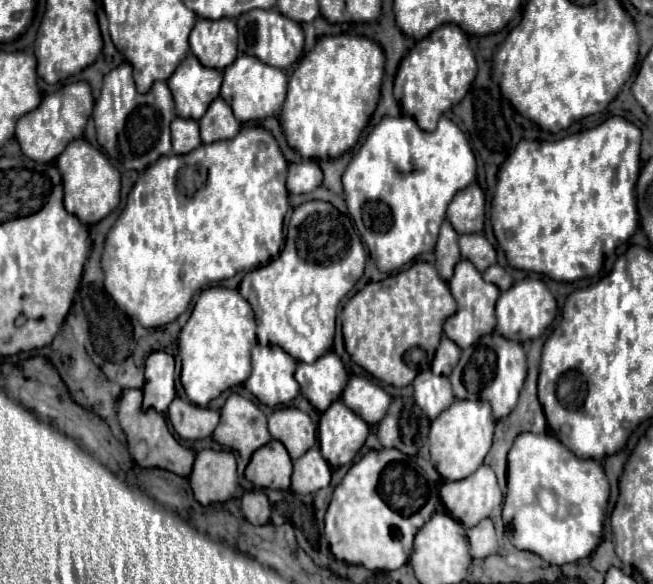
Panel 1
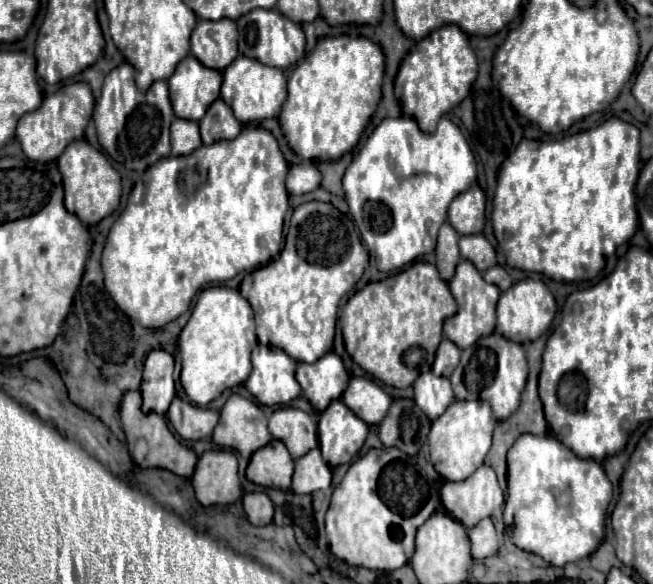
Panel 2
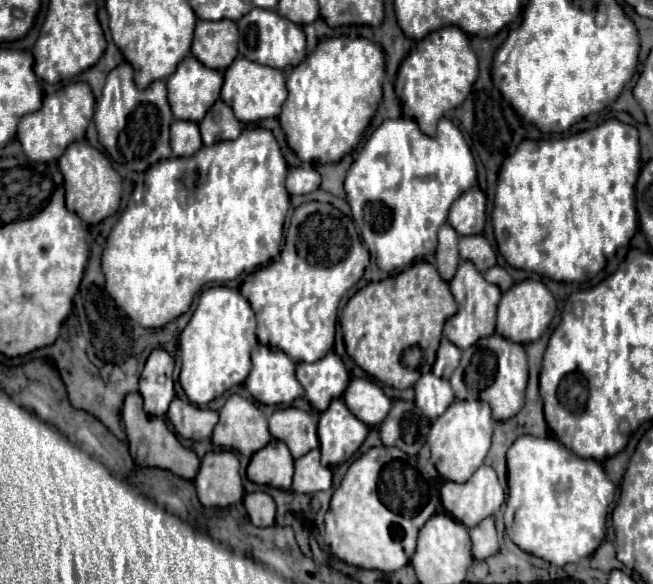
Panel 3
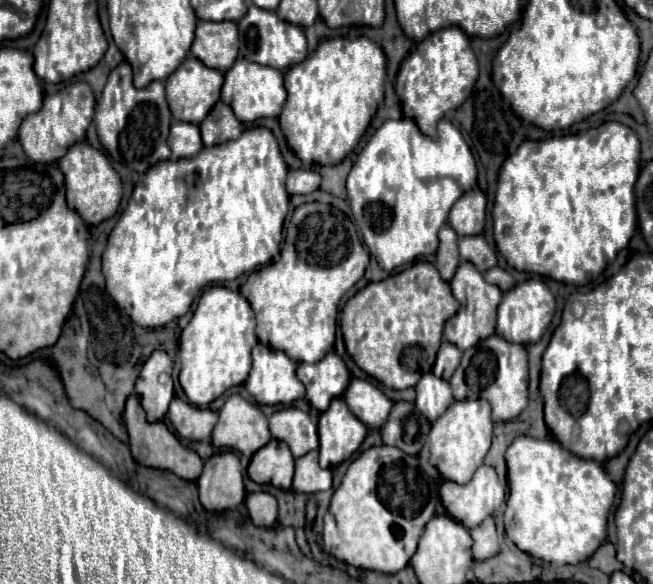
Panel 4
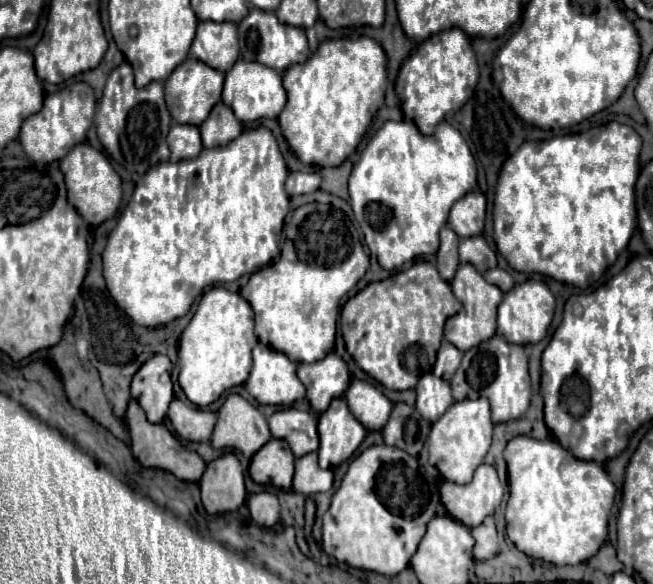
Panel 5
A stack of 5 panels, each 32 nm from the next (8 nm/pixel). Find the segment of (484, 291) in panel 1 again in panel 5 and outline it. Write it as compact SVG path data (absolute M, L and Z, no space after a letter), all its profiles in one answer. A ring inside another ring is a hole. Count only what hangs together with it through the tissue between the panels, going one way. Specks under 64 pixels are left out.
M460 264L458 272L450 284L452 284L454 296L462 302L462 310L446 320L444 338L448 342L452 342L456 348L460 348L462 352L466 352L468 348L474 348L476 344L494 336L494 332L496 332L496 308L502 300L502 292L494 284L488 284L482 278L482 274L476 268L472 268L472 264Z

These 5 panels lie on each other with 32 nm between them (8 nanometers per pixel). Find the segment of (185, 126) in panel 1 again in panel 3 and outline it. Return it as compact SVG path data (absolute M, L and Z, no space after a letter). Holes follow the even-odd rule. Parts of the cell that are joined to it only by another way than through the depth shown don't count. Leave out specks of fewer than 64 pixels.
M174 120L170 128L170 146L174 158L192 156L202 146L198 124L188 120Z

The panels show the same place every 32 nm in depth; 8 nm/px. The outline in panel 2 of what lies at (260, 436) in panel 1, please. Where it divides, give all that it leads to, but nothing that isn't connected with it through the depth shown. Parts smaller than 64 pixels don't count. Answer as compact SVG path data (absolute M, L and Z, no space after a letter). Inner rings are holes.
M232 394L220 410L220 422L214 428L212 440L250 460L250 456L266 446L272 436L264 412L252 400Z

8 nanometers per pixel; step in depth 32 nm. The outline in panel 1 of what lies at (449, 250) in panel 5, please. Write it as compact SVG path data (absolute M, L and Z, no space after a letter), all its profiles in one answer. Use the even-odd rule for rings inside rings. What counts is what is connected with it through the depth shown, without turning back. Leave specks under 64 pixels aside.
M444 220L444 224L440 226L440 236L434 254L440 278L450 280L454 266L460 260L460 250L458 250L458 232L452 228L452 224L448 224L448 220Z

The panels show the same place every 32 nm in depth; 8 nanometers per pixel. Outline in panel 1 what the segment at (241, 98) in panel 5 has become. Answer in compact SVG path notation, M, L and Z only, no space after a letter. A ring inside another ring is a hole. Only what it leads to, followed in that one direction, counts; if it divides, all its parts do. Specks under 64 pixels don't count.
M240 54L224 70L224 82L222 82L220 96L234 110L236 120L240 120L240 122L260 120L260 118L266 118L266 116L280 112L280 108L284 104L284 96L286 96L286 84L288 84L288 78L280 68L272 68L270 64L256 60L256 56Z

